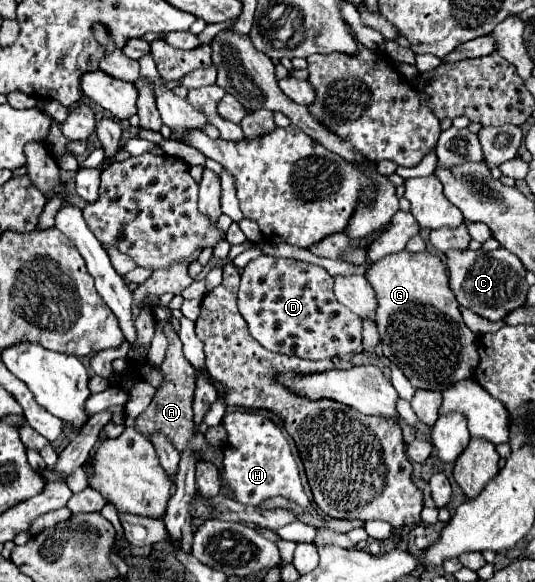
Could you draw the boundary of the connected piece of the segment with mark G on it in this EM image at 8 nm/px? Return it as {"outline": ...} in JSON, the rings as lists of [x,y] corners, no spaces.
{"outline":[[[408,251],[386,255],[384,259],[370,265],[370,269],[366,271],[366,279],[378,299],[376,323],[384,357],[400,367],[416,389],[444,391],[474,373],[474,369],[478,367],[478,339],[476,333],[472,333],[462,321],[458,301],[454,299],[454,293],[448,285],[446,267],[438,255],[428,251],[422,251],[418,255],[410,255]]]}

